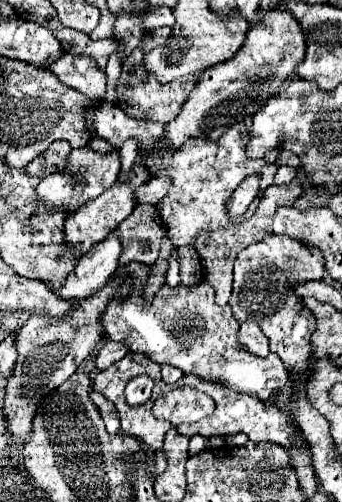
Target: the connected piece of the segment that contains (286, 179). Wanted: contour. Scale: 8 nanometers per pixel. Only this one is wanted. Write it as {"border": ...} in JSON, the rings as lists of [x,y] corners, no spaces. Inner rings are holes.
{"border":[[[282,165],[282,167],[278,169],[278,173],[276,173],[274,183],[276,183],[276,185],[284,185],[284,183],[290,183],[294,177],[296,177],[296,169],[292,169],[292,167],[288,167],[288,165]]]}

